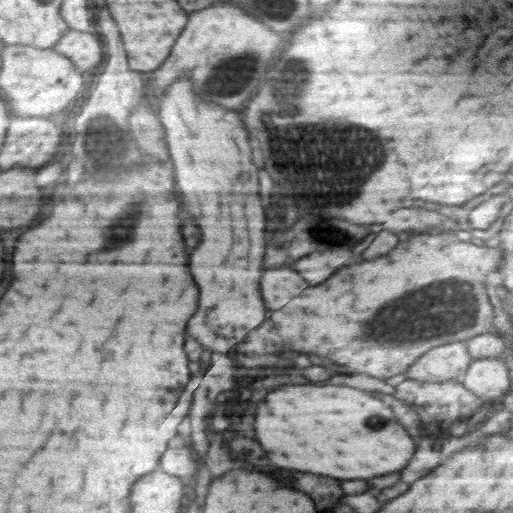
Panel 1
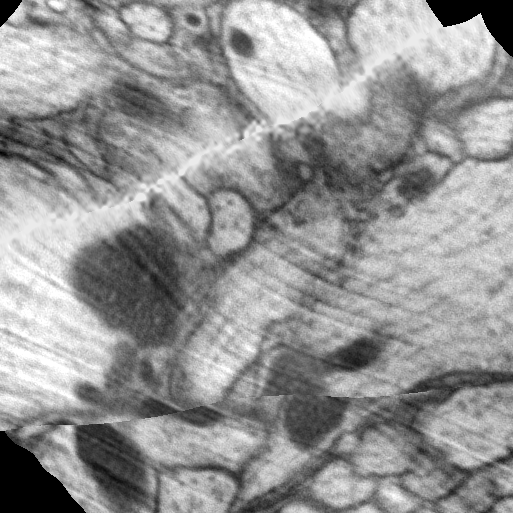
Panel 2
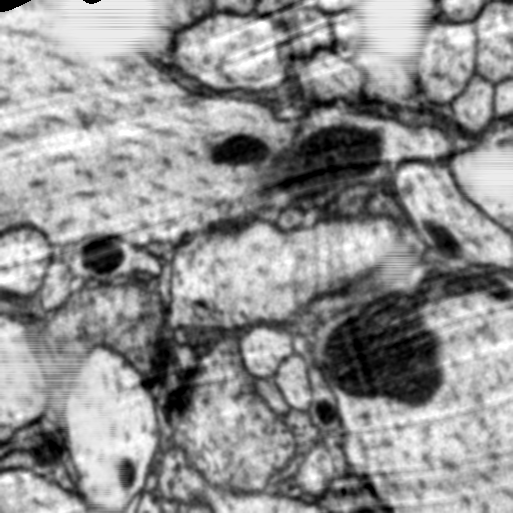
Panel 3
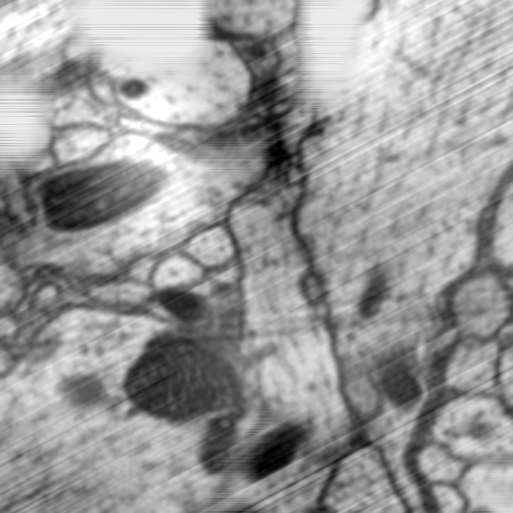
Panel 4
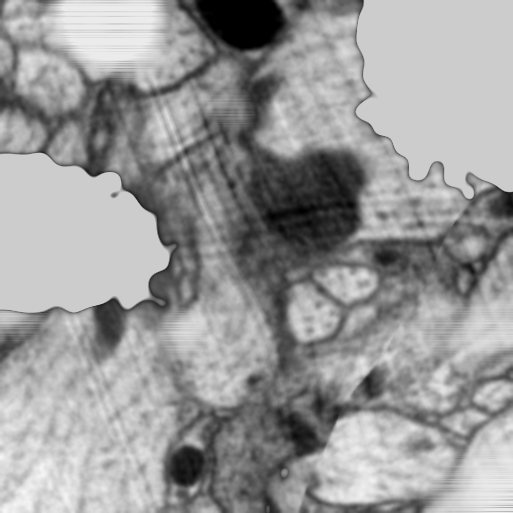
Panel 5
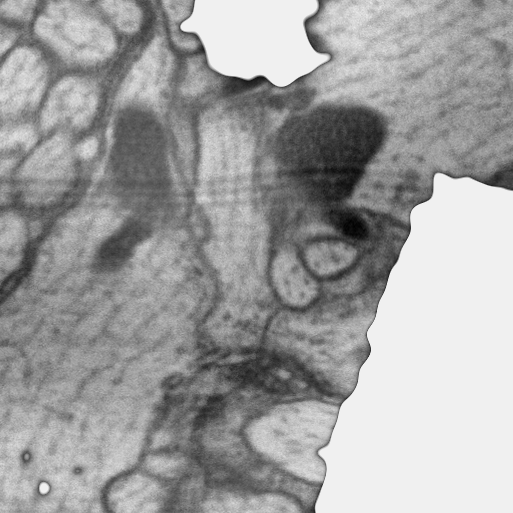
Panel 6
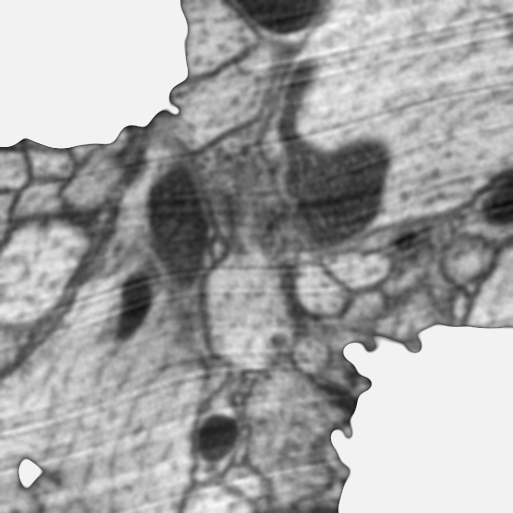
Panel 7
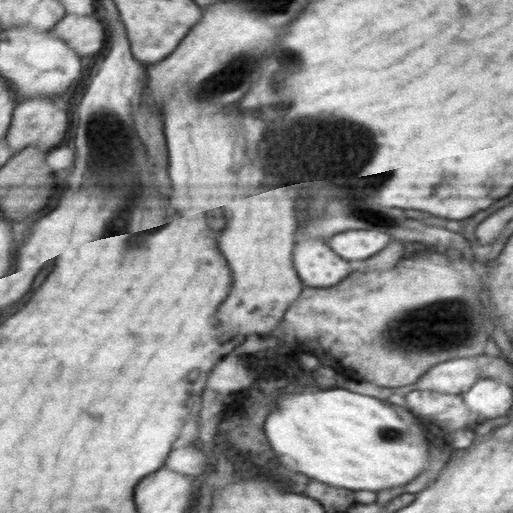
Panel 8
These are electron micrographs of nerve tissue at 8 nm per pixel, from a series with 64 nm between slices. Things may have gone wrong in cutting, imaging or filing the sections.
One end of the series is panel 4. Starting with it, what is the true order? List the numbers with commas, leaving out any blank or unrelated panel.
4, 1, 8, 6, 2, 3, 5, 7

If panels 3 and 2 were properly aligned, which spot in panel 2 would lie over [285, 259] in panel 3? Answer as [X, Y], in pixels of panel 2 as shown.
[261, 311]

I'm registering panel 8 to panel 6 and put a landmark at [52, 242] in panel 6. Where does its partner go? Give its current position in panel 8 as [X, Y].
[38, 246]

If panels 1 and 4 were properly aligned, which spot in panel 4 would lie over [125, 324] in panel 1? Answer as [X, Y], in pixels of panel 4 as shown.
[367, 188]

